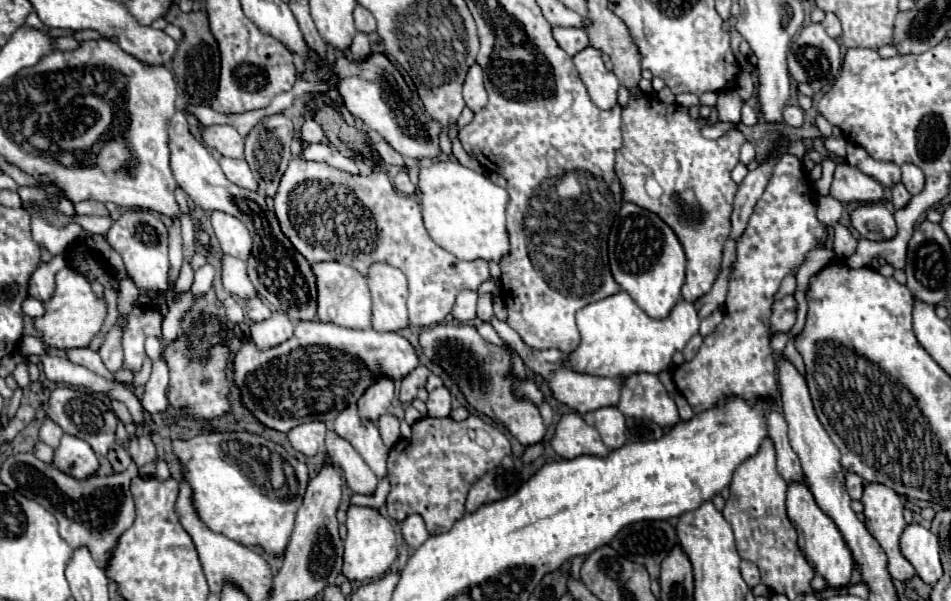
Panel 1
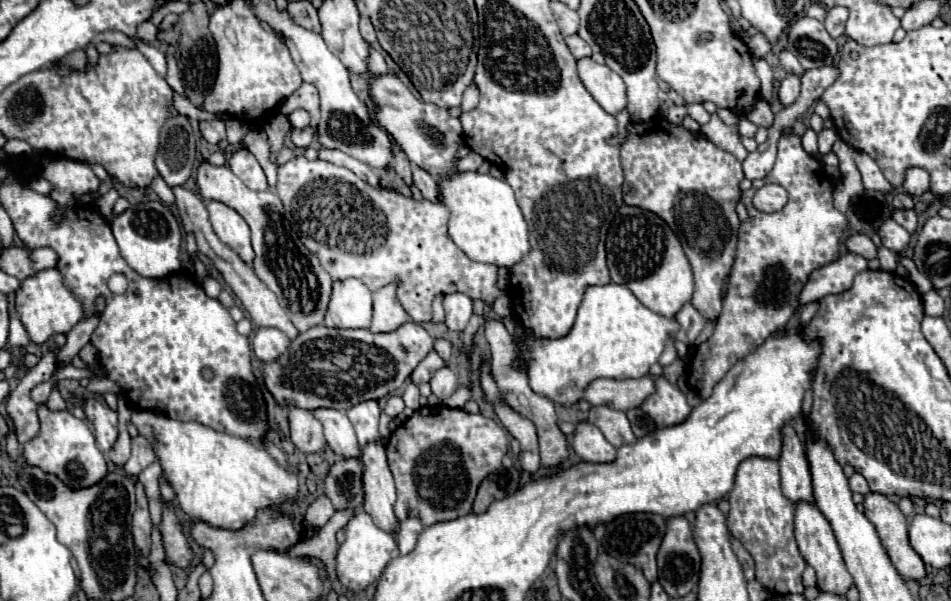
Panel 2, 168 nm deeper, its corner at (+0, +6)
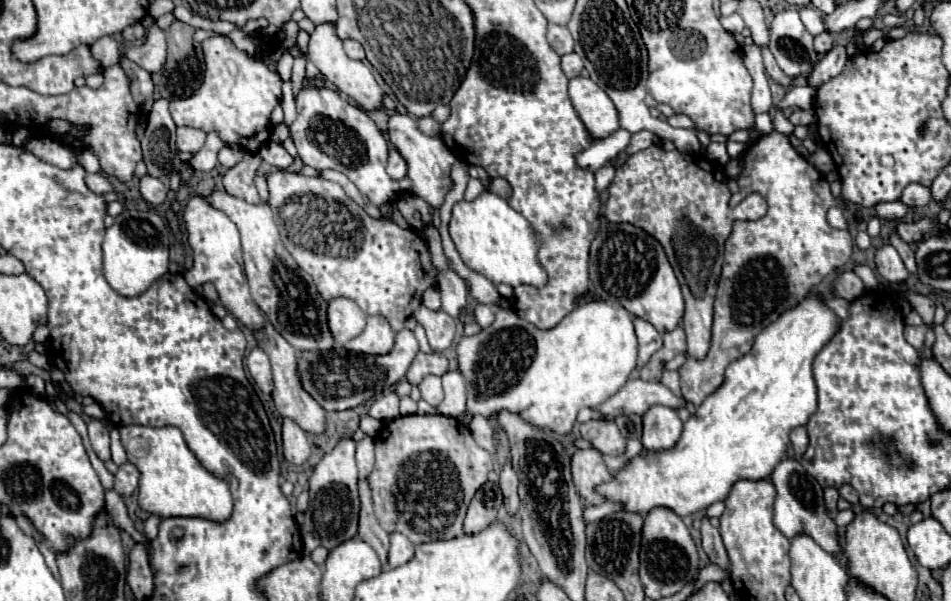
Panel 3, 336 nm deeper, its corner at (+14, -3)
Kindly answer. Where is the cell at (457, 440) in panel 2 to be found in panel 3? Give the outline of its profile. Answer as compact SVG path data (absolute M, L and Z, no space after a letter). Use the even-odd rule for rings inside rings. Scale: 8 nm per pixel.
M400 415L388 421L378 435L374 437L376 443L376 465L368 475L368 485L372 491L374 513L380 525L388 533L402 533L414 545L440 541L440 539L454 539L464 535L462 521L468 509L470 499L474 493L488 481L488 473L492 471L492 455L476 445L470 429L446 415Z

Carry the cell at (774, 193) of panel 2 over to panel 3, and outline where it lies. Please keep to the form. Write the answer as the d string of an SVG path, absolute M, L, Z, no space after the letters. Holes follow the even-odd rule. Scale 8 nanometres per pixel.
M658 145L648 147L648 161L626 161L622 167L616 169L616 175L612 183L608 185L608 195L604 201L604 215L608 221L614 223L632 223L650 233L654 239L658 239L670 259L670 265L680 281L682 295L686 301L686 313L682 321L682 329L686 331L686 345L688 355L694 359L704 359L710 351L710 337L712 337L712 315L714 315L714 295L716 285L720 277L722 267L722 255L724 255L724 241L728 239L732 231L732 223L736 219L742 221L754 221L766 215L766 199L758 193L752 193L744 197L738 207L730 207L730 191L726 185L724 169L708 159L704 159L704 165L698 163L694 155L680 153L678 149L666 151Z

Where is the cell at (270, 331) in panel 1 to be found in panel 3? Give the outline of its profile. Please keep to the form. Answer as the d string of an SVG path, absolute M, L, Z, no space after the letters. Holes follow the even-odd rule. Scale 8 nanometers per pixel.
M256 347L252 349L252 353L248 355L248 371L254 377L256 385L264 391L264 393L272 393L274 383L272 383L272 369L270 369L270 361L268 355Z

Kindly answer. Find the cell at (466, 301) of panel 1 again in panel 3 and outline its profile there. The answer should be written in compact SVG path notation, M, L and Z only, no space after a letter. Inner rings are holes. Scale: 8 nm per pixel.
M420 305L412 317L424 325L426 329L426 337L428 337L428 343L432 347L432 351L444 351L452 345L452 339L454 339L454 333L456 333L456 321L444 313L444 311L430 311L426 309L424 305Z

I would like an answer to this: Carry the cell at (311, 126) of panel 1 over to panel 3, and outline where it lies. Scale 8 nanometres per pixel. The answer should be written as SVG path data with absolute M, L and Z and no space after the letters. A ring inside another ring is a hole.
M268 141L266 145L262 145L260 151L258 151L258 155L260 155L268 165L274 165L274 167L278 167L278 169L288 169L288 167L294 163L294 159L292 159L292 157L282 149L282 145L276 143L276 141Z

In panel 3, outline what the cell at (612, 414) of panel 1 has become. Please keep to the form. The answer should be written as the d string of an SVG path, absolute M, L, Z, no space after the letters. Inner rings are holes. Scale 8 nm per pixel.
M588 421L580 425L580 433L588 439L600 453L622 455L626 451L626 439L618 431L614 421Z

